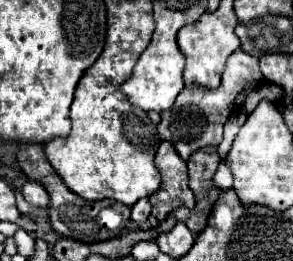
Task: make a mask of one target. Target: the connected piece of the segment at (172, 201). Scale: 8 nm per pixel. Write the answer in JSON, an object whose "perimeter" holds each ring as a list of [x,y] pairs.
{"perimeter":[[[160,142],[154,164],[162,174],[162,186],[154,194],[150,194],[152,216],[164,220],[168,212],[178,206],[192,208],[194,206],[194,192],[188,186],[188,172],[186,162],[176,154],[170,142]]]}

